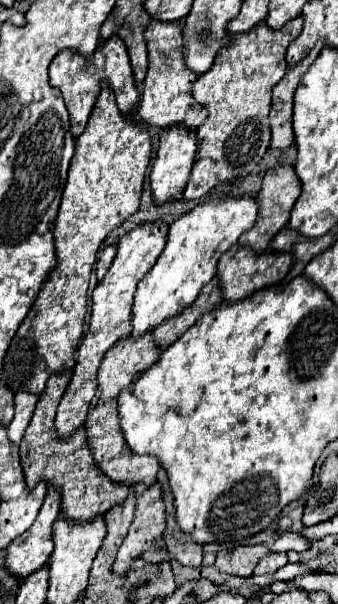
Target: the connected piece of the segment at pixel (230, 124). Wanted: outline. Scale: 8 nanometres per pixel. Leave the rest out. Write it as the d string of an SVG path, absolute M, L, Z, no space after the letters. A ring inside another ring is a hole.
M302 18L288 22L280 34L270 30L266 22L256 24L248 34L232 34L232 44L214 60L214 66L202 74L194 88L192 98L208 110L206 122L196 130L198 152L196 162L184 190L184 200L198 200L214 186L248 176L262 160L270 144L268 112L272 100L272 86L286 74L286 48L300 34Z

